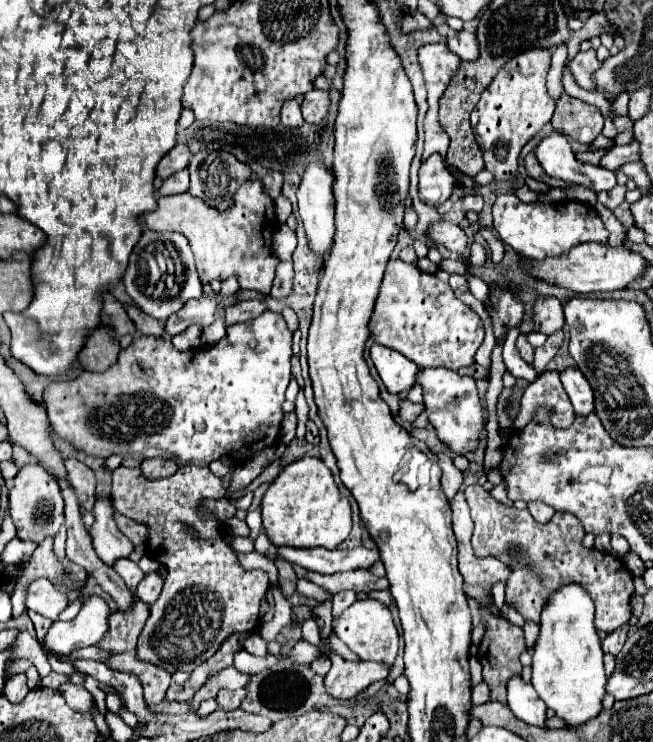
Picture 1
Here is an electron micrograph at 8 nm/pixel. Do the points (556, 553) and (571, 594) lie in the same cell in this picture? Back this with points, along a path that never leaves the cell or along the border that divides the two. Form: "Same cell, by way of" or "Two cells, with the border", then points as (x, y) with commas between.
Two cells, with the border (540, 626), (541, 612), (544, 610), (545, 604), (548, 603), (549, 596), (570, 583), (577, 583), (590, 594), (594, 602), (594, 625), (597, 631)

